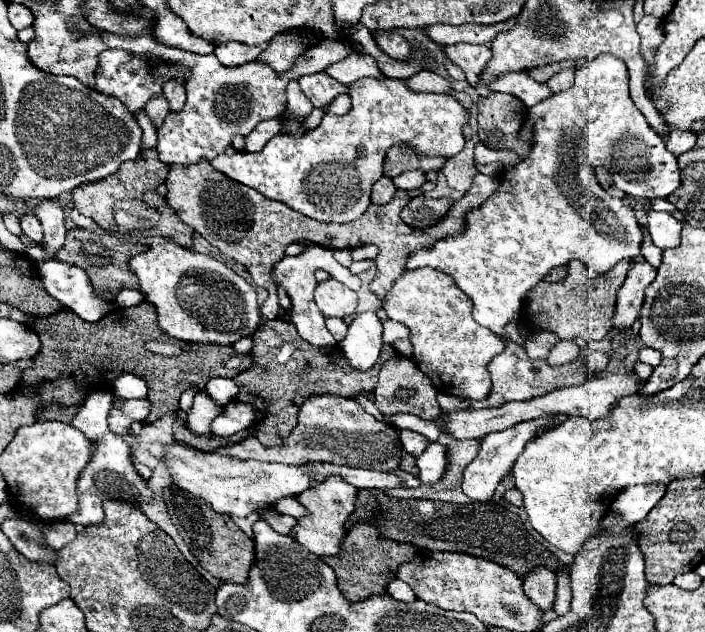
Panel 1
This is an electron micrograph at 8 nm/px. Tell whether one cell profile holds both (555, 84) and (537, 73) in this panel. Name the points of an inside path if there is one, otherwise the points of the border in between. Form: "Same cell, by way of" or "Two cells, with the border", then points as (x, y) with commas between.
Two cells, with the border (546, 83), (552, 76), (563, 71), (563, 69), (577, 67)

